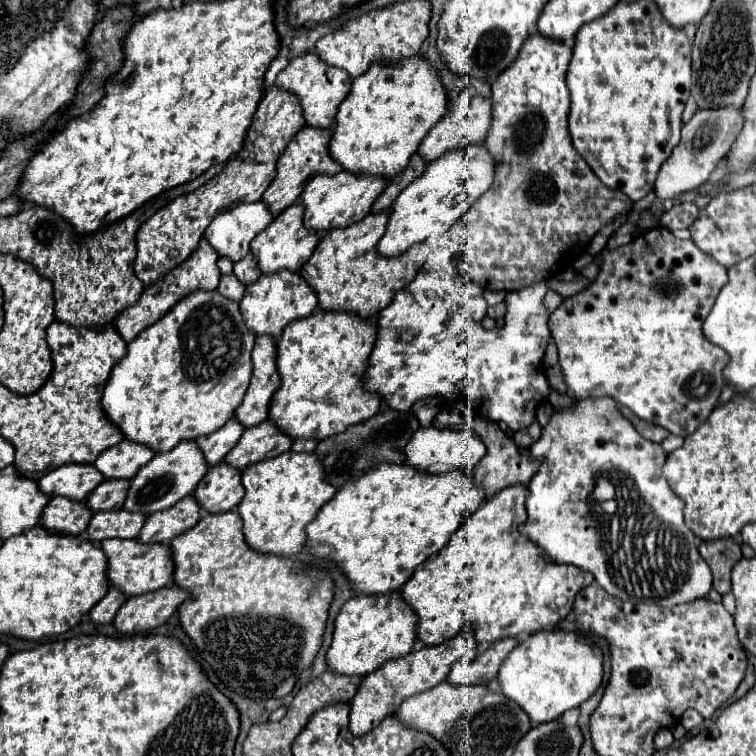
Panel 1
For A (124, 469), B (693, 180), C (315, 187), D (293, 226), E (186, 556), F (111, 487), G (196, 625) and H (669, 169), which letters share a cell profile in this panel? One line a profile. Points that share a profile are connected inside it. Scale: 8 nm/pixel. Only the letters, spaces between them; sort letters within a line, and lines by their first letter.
A
B H
C
D
E G
F

